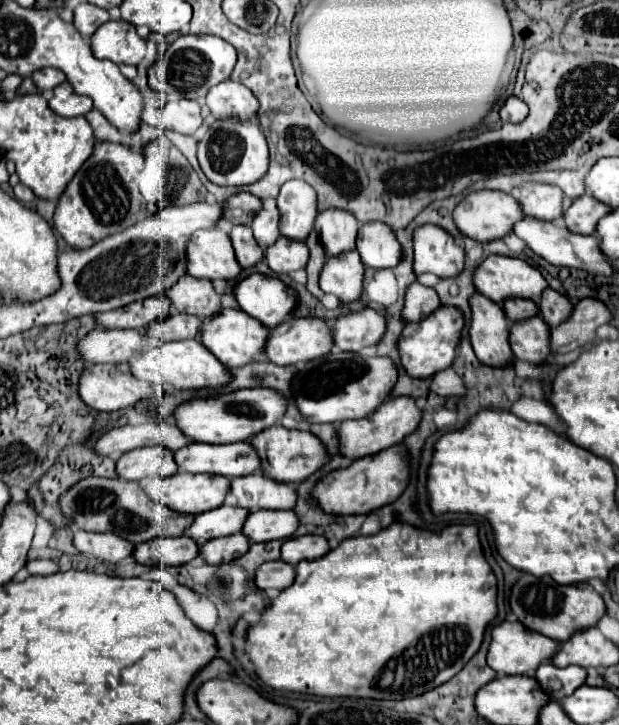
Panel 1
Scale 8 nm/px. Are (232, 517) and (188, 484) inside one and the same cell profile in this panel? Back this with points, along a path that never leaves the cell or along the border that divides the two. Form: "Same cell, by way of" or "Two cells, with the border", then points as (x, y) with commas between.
Two cells, with the border (193, 516), (205, 513), (206, 511), (210, 511), (210, 509), (215, 509), (216, 507), (219, 507), (220, 505), (226, 503)

